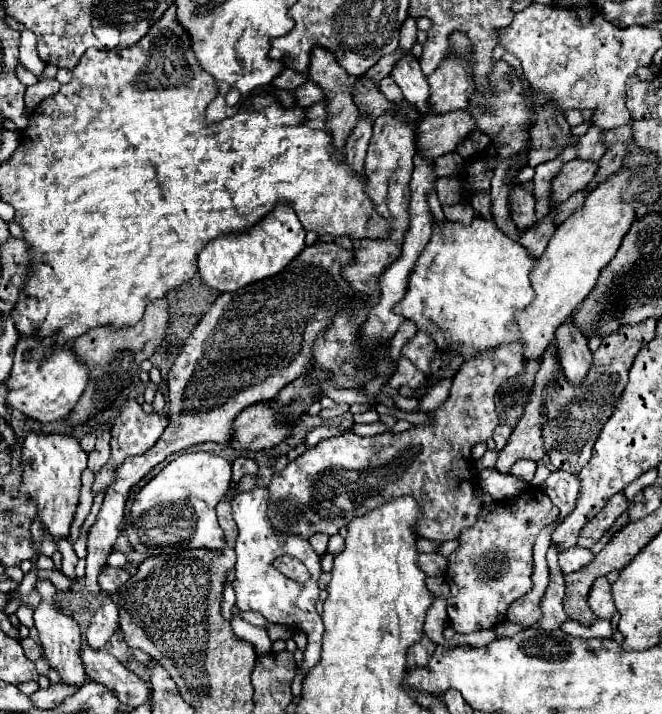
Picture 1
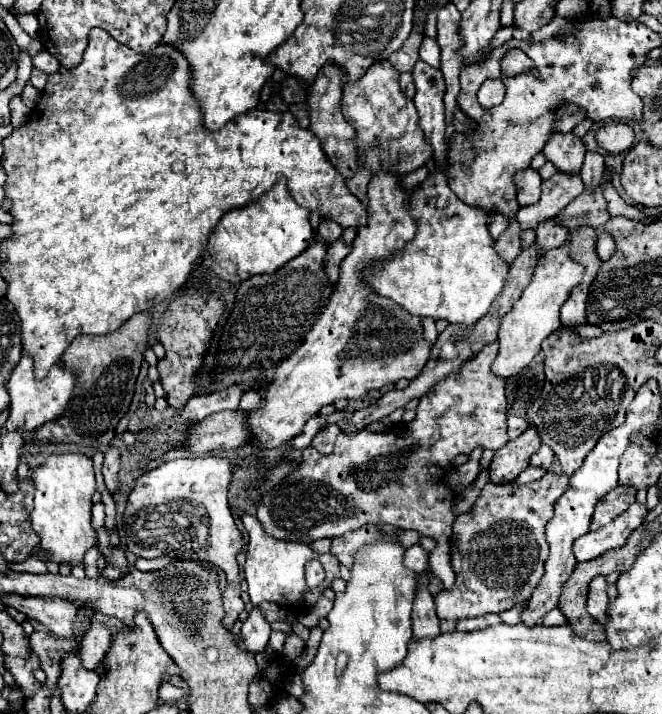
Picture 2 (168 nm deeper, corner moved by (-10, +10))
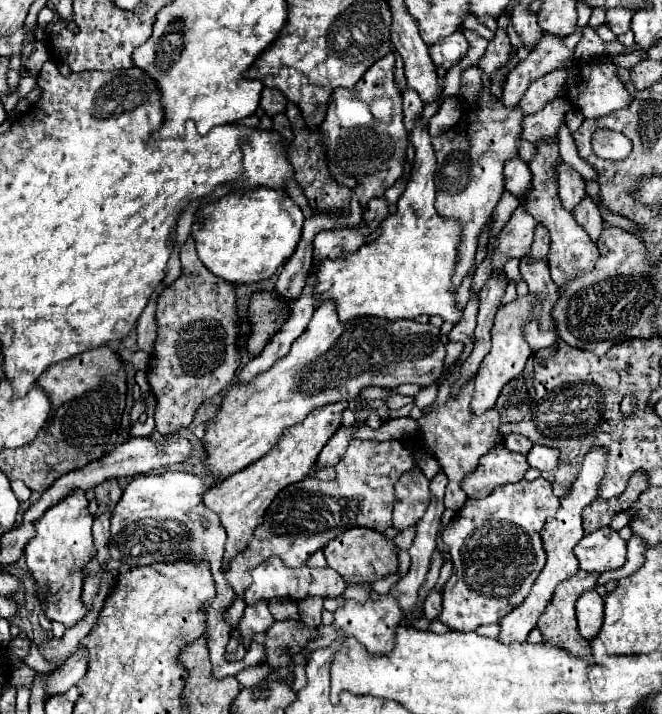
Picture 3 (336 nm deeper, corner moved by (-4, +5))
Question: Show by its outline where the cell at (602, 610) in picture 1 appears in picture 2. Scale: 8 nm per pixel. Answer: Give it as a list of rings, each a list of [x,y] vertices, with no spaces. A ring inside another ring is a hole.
[[[596,577],[590,583],[590,591],[588,591],[588,601],[586,601],[586,611],[590,613],[590,617],[594,617],[598,623],[606,623],[608,615],[606,615],[606,607],[608,607],[608,595],[606,595],[606,579],[604,577]]]

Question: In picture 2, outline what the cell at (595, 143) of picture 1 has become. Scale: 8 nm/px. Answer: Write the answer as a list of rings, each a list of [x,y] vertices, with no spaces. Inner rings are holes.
[[[586,153],[586,159],[584,159],[584,165],[582,165],[582,171],[580,171],[580,179],[584,183],[584,189],[596,189],[600,185],[600,179],[602,179],[602,173],[604,173],[606,165],[604,165],[604,159],[602,155],[598,153]]]

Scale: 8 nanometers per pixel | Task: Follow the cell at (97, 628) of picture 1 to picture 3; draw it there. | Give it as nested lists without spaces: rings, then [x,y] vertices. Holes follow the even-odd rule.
[[[78,650],[74,652],[62,666],[60,670],[56,670],[46,686],[46,694],[64,694],[66,690],[70,690],[72,686],[76,686],[86,674],[86,650]]]

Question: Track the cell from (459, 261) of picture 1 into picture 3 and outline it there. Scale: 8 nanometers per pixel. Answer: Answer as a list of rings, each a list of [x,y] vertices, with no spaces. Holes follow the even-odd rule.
[[[422,116],[416,118],[410,140],[416,150],[416,164],[412,178],[398,200],[396,214],[384,218],[380,236],[372,244],[364,244],[356,254],[344,254],[340,260],[322,260],[316,270],[316,304],[332,298],[338,304],[338,316],[342,322],[356,316],[398,320],[426,314],[458,324],[464,318],[464,312],[458,308],[456,286],[452,284],[458,248],[462,242],[462,224],[454,218],[442,218],[434,208],[436,158],[428,126],[422,124]]]

